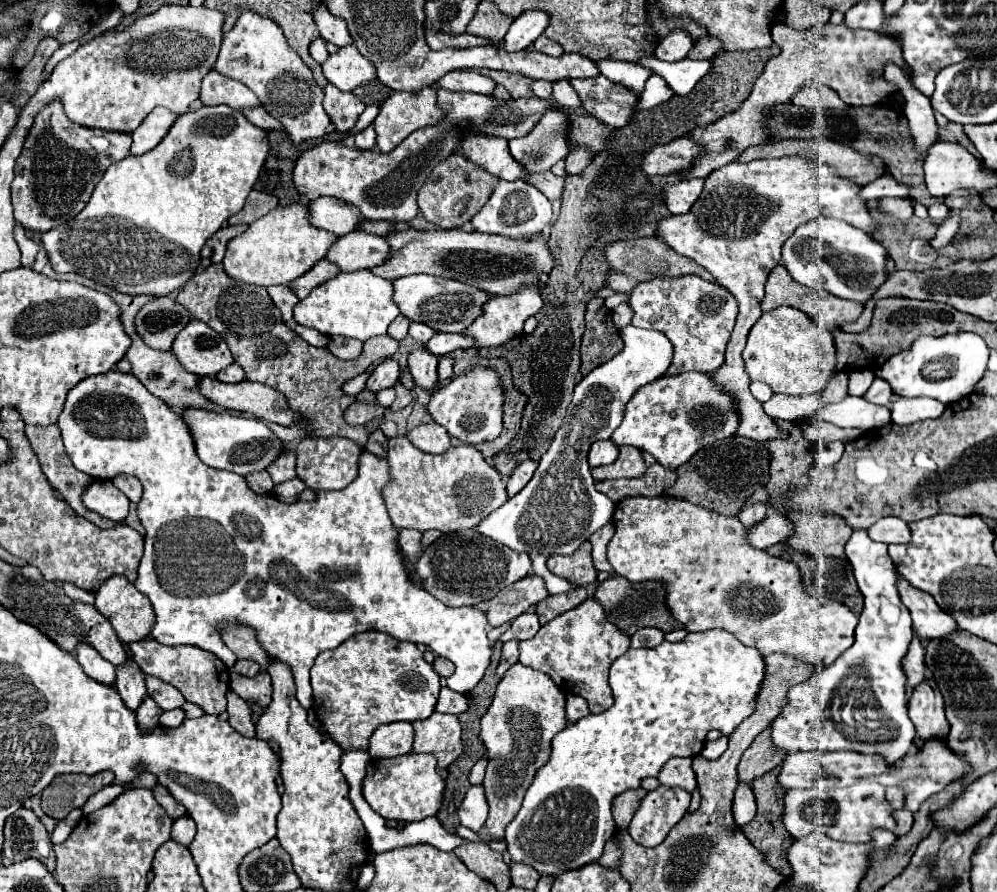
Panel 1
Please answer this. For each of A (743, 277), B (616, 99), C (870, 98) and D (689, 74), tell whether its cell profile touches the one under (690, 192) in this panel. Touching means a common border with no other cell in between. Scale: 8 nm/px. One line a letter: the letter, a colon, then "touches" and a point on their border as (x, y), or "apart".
A: touches (694, 201)
B: apart
C: touches (693, 177)
D: apart

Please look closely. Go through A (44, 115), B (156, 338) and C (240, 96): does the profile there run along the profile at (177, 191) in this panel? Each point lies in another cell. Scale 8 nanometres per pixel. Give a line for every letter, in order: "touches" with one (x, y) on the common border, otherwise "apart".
A: touches (90, 195)
B: touches (163, 296)
C: touches (224, 104)

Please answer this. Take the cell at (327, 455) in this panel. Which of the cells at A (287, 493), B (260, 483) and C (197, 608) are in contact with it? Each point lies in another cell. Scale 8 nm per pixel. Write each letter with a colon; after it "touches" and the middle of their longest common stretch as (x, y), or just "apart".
A: touches (302, 481)
B: apart
C: touches (349, 482)

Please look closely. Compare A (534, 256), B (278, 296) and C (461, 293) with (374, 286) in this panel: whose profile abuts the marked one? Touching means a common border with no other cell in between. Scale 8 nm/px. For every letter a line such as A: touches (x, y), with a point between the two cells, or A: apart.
A: touches (380, 276)
B: touches (293, 308)
C: touches (393, 300)

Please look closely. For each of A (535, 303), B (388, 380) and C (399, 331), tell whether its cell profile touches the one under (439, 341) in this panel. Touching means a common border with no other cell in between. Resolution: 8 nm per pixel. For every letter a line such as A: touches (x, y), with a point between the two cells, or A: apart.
A: touches (470, 338)
B: apart
C: apart

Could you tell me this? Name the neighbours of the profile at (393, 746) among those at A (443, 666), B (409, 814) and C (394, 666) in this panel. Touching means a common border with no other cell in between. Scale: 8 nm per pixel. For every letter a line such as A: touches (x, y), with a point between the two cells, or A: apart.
A: apart
B: touches (389, 757)
C: touches (383, 724)

